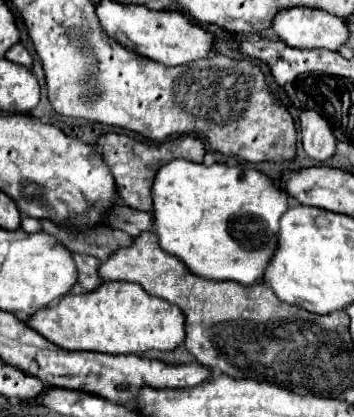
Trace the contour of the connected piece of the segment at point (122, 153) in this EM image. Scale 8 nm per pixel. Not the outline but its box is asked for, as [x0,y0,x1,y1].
[98,134,206,210]

